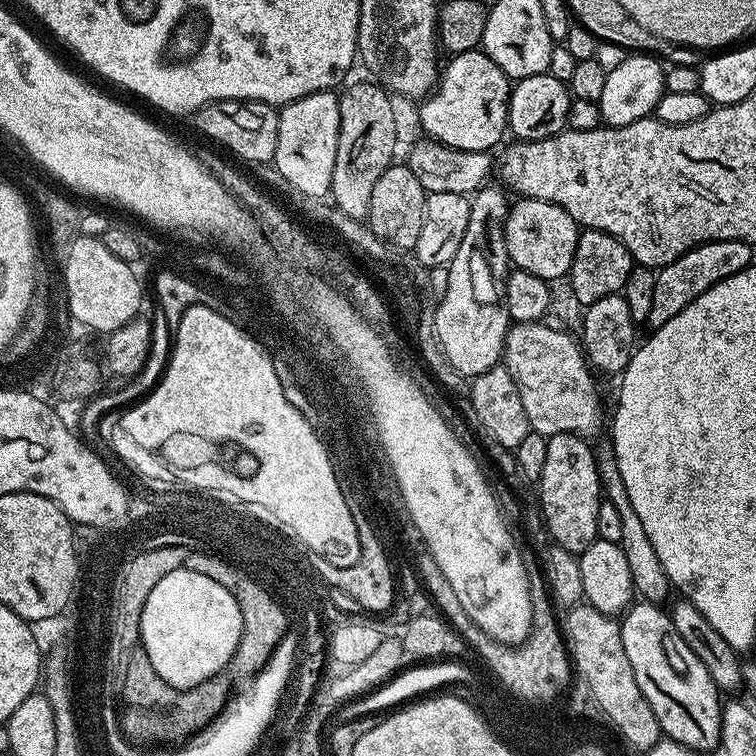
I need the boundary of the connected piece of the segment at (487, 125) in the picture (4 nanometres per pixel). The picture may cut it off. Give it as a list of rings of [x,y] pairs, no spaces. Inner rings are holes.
[[[482,50],[457,52],[449,60],[452,61],[449,64],[447,61],[443,65],[434,91],[419,105],[421,106],[420,124],[425,132],[423,135],[431,138],[435,143],[445,144],[447,148],[478,150],[479,152],[495,149],[495,144],[506,136],[510,77]]]

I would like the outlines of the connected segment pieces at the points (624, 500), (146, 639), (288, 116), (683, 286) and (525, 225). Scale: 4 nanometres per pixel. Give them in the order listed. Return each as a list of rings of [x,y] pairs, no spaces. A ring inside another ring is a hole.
[[[604,442],[601,448],[595,449],[596,469],[600,475],[600,486],[607,503],[617,507],[618,514],[621,515],[622,538],[620,539],[620,548],[626,555],[626,562],[629,563],[630,574],[632,578],[633,591],[649,604],[663,605],[669,599],[668,594],[672,592],[669,579],[662,570],[662,564],[658,556],[654,553],[654,546],[650,545],[650,538],[643,529],[642,522],[639,521],[638,514],[630,505],[629,494],[626,492],[626,482],[622,482],[622,474],[618,470],[616,454],[612,450],[611,443]],[[668,596],[668,597],[667,597]],[[664,599],[666,599],[664,601]]]
[[[172,568],[139,605],[141,642],[150,663],[176,689],[192,689],[216,680],[238,650],[244,633],[242,614],[234,594],[192,568]]]
[[[329,90],[327,92],[315,92],[306,98],[298,98],[294,102],[283,105],[279,109],[278,115],[280,121],[278,122],[278,142],[276,143],[276,155],[274,157],[275,171],[279,172],[280,179],[285,185],[289,184],[292,188],[297,188],[304,196],[320,196],[316,198],[324,198],[332,191],[332,175],[334,174],[334,158],[338,154],[338,132],[340,130],[340,97],[335,91]]]
[[[715,240],[691,248],[686,254],[682,254],[674,262],[670,262],[664,268],[656,272],[654,282],[654,302],[650,306],[650,314],[646,321],[649,329],[655,330],[666,326],[674,314],[682,314],[694,298],[706,294],[710,286],[738,274],[742,269],[753,263],[753,245],[747,244],[744,240]]]
[[[520,198],[509,207],[504,226],[504,252],[515,267],[526,270],[549,282],[563,281],[574,262],[574,250],[578,250],[580,225],[554,202]]]

